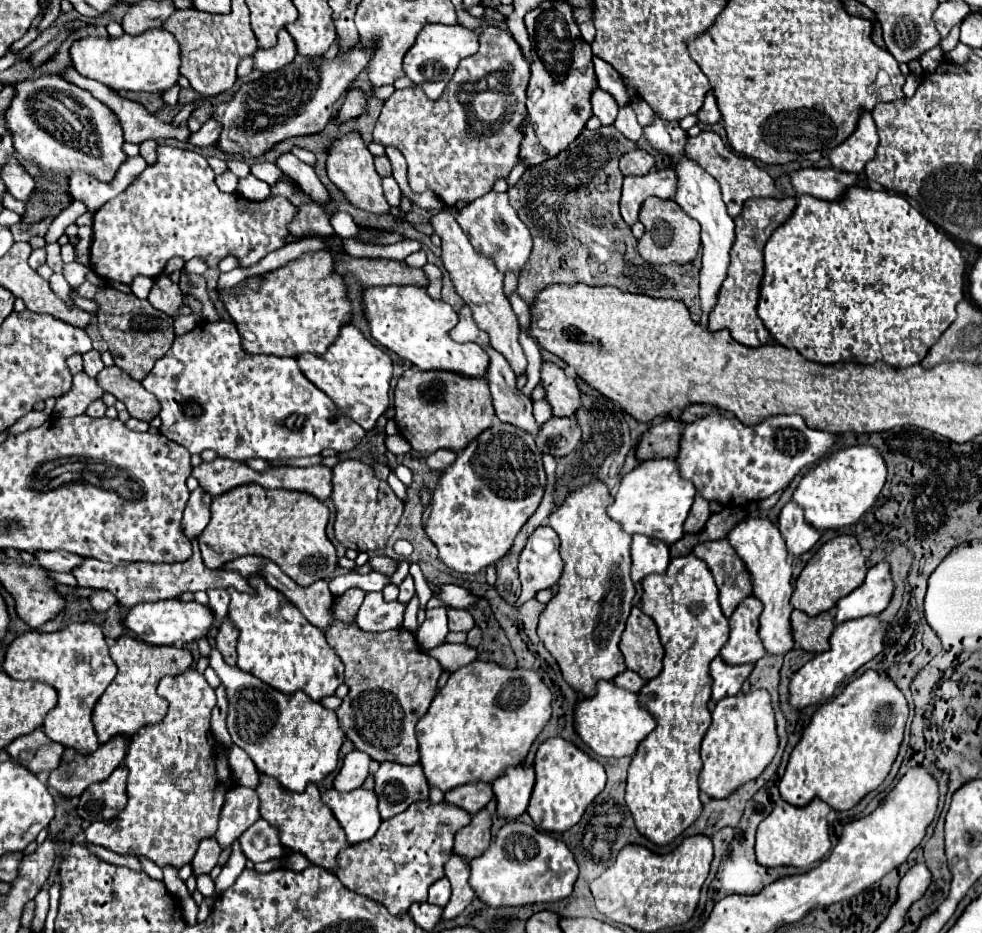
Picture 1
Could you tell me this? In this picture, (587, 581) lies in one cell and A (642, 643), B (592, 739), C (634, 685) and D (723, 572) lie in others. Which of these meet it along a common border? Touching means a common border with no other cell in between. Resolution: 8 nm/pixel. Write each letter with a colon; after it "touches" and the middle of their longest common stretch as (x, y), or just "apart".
A: touches (620, 640)
B: touches (595, 688)
C: touches (619, 674)
D: apart

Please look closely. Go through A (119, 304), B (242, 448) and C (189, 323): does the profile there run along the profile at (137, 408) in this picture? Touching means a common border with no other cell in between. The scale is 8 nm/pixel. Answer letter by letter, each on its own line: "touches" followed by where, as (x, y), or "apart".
A: touches (126, 372)
B: touches (152, 394)
C: apart

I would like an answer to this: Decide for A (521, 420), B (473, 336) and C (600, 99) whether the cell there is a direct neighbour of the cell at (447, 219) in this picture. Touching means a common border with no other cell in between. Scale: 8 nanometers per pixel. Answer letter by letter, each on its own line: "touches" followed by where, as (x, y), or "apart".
A: touches (505, 359)
B: touches (477, 324)
C: apart

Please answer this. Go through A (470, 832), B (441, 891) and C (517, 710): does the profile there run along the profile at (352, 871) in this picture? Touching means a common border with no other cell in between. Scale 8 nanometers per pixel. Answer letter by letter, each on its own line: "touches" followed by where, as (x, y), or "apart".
A: touches (457, 831)
B: touches (431, 885)
C: touches (458, 806)

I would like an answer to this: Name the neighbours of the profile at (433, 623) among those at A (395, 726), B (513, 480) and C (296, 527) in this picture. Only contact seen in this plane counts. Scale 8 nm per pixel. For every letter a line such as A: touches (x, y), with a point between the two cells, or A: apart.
A: touches (417, 643)
B: apart
C: apart

